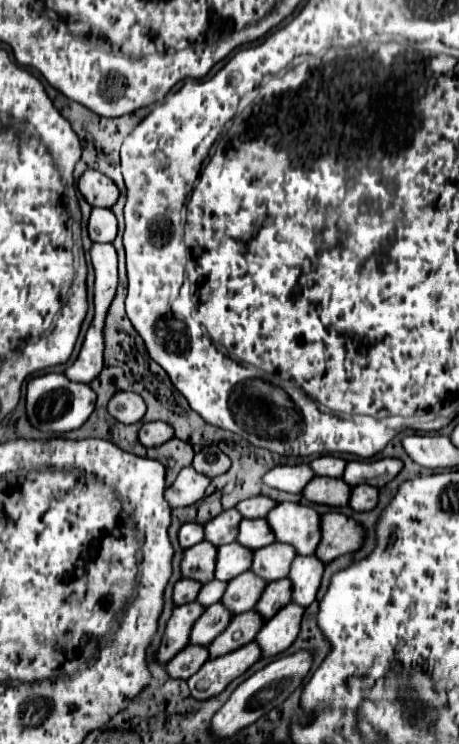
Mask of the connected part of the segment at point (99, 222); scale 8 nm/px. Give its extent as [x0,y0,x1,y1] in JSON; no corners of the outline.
[88,209,118,243]

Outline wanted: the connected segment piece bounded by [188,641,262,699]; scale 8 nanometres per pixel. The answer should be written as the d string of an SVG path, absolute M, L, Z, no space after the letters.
M252 641L218 659L208 659L202 665L202 669L188 679L192 697L196 699L216 697L226 689L228 683L232 683L236 677L246 673L260 657L262 657L262 649L258 647L256 641Z

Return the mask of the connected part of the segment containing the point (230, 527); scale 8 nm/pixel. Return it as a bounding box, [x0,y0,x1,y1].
[204,509,242,547]

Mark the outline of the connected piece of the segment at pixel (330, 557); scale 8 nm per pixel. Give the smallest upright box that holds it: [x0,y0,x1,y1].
[316,513,366,563]

